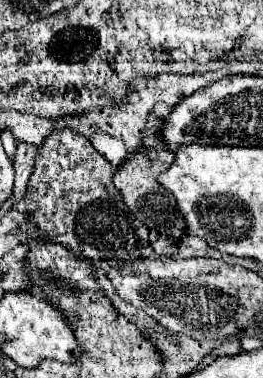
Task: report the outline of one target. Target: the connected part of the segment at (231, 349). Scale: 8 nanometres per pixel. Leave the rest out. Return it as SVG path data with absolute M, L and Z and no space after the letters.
M231 338L222 343L218 348L213 351L213 355L223 357L227 355L235 355L241 352L240 340L237 338Z

